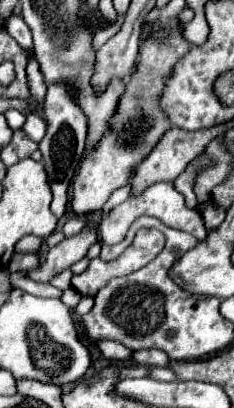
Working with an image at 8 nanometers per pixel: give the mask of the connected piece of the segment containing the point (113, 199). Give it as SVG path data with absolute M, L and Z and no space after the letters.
M129 179L129 183L122 188L115 190L110 198L108 199L107 203L104 205L102 209L102 214L106 215L117 205L123 203L123 201L127 200L131 194L131 179Z

